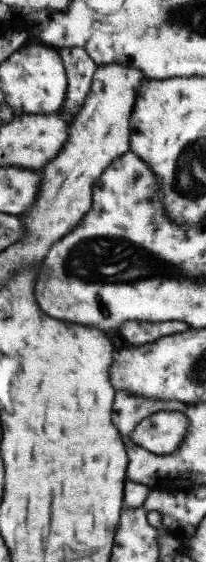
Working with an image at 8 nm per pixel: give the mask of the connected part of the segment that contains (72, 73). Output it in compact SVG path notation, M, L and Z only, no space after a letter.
M80 47L58 48L57 53L61 59L67 87L62 102L61 112L72 116L83 105L86 93L91 85L93 71L97 65L87 56L86 51Z

